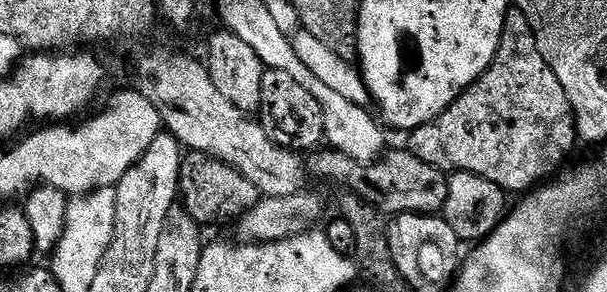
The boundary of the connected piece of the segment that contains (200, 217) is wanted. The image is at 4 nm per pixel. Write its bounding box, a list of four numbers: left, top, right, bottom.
[179,151,260,225]

